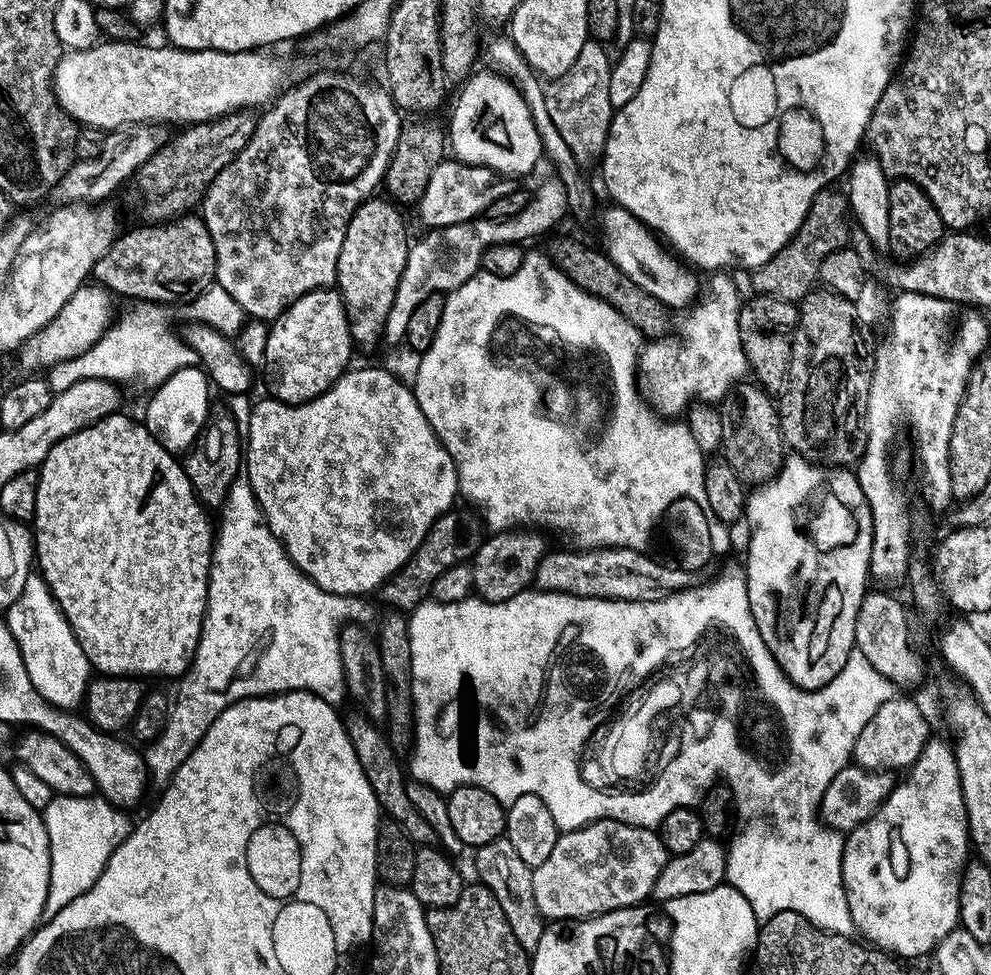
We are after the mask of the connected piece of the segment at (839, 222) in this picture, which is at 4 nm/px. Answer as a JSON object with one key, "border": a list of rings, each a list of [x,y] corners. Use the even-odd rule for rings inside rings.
{"border":[[[829,186],[816,195],[808,211],[808,217],[790,238],[790,242],[786,242],[786,246],[782,246],[782,250],[778,250],[778,254],[774,254],[770,262],[751,273],[752,284],[756,287],[757,293],[800,302],[812,287],[817,287],[820,267],[822,262],[826,262],[827,256],[834,254],[834,250],[849,247],[848,197],[843,191],[835,192],[834,189],[835,187]]]}

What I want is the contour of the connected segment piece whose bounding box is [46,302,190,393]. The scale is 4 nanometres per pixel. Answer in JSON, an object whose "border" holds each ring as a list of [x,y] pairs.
{"border":[[[140,302],[122,315],[105,332],[101,340],[81,356],[54,365],[46,379],[53,393],[66,390],[83,380],[137,380],[140,384],[159,386],[180,368],[189,367],[190,349],[179,335],[172,333],[163,307],[151,302]]]}

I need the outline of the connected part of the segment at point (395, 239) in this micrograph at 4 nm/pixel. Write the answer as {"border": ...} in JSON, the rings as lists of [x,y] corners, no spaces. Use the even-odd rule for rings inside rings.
{"border":[[[376,199],[365,200],[352,215],[336,267],[336,284],[340,297],[344,300],[344,309],[348,311],[348,329],[352,335],[353,345],[360,347],[361,344],[364,348],[372,348],[376,343],[381,343],[384,335],[384,323],[387,315],[390,314],[391,307],[394,306],[395,291],[398,290],[399,280],[406,267],[410,247],[408,228],[404,225],[403,214],[399,212],[401,209],[391,199]]]}

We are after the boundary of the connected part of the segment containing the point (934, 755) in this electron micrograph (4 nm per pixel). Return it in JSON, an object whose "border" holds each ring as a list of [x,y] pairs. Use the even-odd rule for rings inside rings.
{"border":[[[936,738],[929,739],[928,744],[910,768],[912,780],[905,784],[897,783],[892,793],[884,799],[884,803],[866,822],[862,822],[852,832],[847,833],[844,841],[844,857],[842,858],[842,878],[844,879],[844,893],[846,902],[850,906],[852,927],[857,933],[861,932],[863,939],[869,945],[891,954],[896,958],[902,956],[924,956],[933,951],[936,945],[942,942],[951,931],[954,931],[960,922],[959,886],[961,873],[965,869],[966,861],[970,856],[970,837],[968,835],[968,811],[964,805],[964,795],[960,789],[960,771],[956,765],[956,750],[951,743],[943,744]]]}

